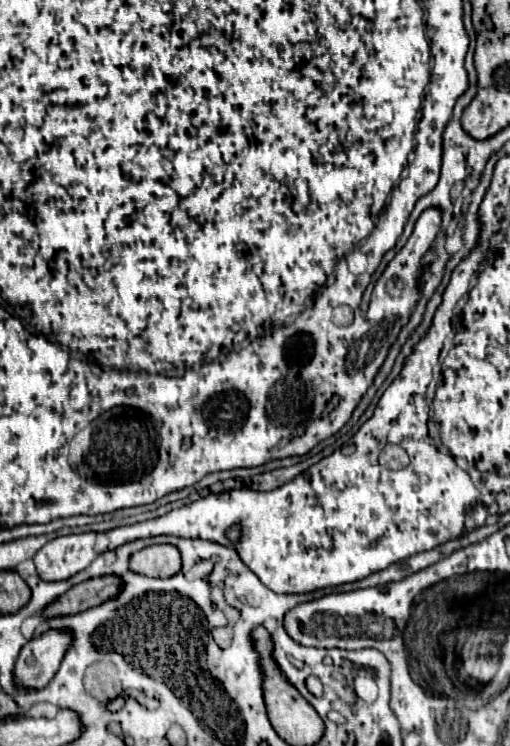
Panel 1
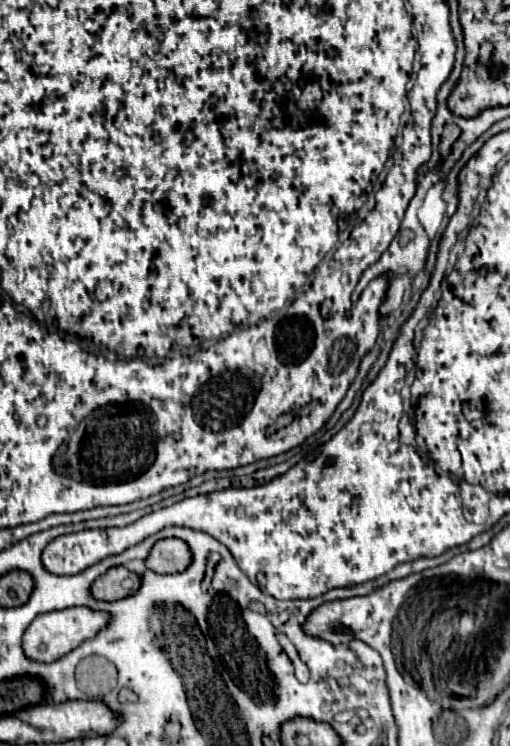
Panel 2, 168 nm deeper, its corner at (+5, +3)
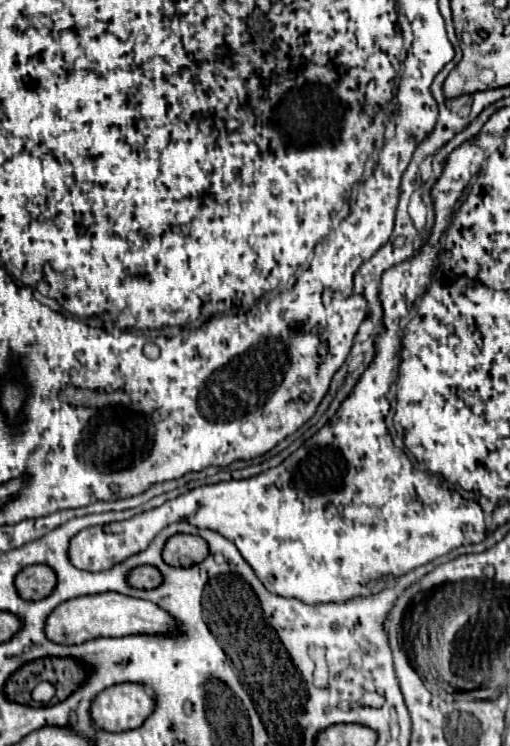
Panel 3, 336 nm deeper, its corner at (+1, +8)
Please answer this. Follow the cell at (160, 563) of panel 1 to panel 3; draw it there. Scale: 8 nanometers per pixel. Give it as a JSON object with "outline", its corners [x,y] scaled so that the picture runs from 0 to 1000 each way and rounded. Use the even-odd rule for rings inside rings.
{"outline":[[[347,716],[335,718],[320,735],[320,751],[331,759],[378,759],[410,745],[410,732],[394,718]]]}

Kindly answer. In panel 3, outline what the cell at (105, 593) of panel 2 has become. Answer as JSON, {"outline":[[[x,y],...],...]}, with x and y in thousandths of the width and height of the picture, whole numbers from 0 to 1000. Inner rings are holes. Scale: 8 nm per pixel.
{"outline":[[[273,759],[261,767],[253,767],[249,777],[261,788],[292,791],[292,788],[308,788],[320,780],[320,772],[304,759]]]}

